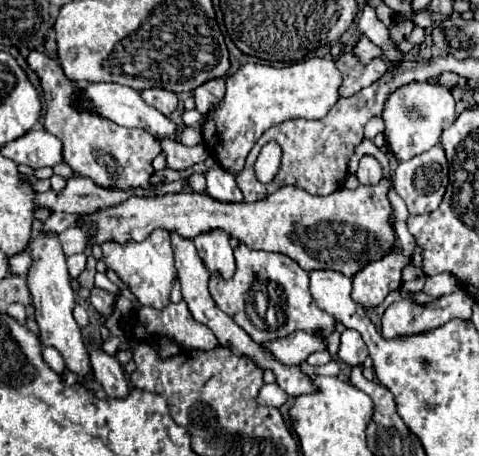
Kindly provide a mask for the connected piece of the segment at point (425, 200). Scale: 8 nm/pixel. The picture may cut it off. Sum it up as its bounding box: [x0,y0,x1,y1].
[393,145,449,215]

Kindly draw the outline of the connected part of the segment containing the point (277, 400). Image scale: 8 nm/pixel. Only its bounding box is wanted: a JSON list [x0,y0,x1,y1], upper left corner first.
[259,383,287,407]

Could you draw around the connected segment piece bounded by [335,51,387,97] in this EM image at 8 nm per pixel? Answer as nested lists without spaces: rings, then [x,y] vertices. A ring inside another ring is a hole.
[[[345,51],[337,61],[335,61],[337,69],[343,75],[343,85],[339,89],[341,97],[349,97],[353,93],[357,93],[359,89],[363,89],[365,85],[371,85],[373,81],[377,81],[385,71],[387,71],[387,63],[381,57],[371,59],[367,65],[363,65],[359,61],[359,57],[351,51]]]

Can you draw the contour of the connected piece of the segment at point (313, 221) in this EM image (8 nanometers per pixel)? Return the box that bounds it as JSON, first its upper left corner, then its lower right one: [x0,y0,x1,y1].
[91,139,397,277]

